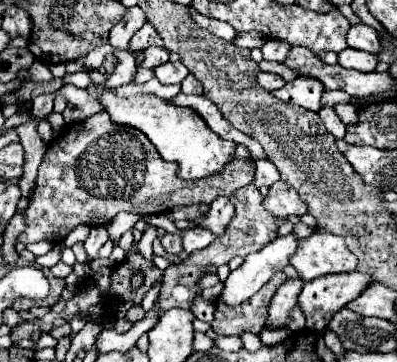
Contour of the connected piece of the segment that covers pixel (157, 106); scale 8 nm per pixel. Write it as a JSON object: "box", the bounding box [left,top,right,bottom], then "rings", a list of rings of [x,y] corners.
{"box":[100,93,236,179],"rings":[[[104,93],[100,97],[102,105],[114,119],[114,123],[120,125],[130,125],[140,129],[142,133],[148,135],[150,143],[156,147],[162,159],[178,163],[176,175],[180,179],[204,179],[220,173],[232,159],[234,159],[234,149],[236,145],[232,141],[224,141],[218,137],[206,123],[204,119],[188,109],[188,107],[174,107],[172,103],[158,99],[156,95],[134,95],[128,99],[116,97],[114,93]]]}

